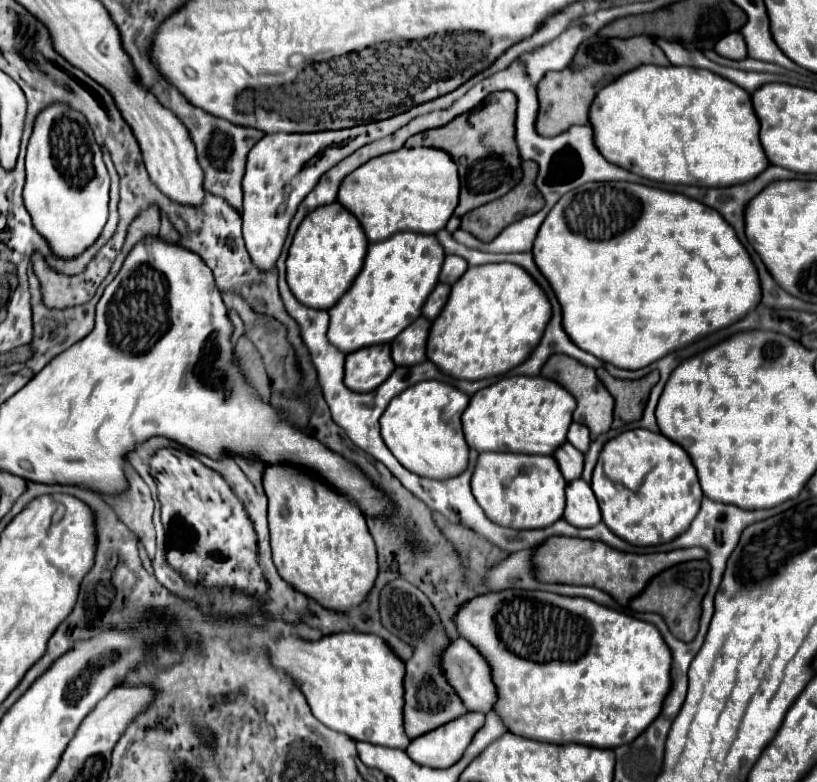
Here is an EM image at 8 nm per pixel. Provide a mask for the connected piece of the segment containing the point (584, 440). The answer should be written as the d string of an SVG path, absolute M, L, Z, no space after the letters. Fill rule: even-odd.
M571 423L569 433L567 433L567 441L571 441L571 445L575 445L575 449L579 449L581 453L587 453L589 449L589 429L581 423Z

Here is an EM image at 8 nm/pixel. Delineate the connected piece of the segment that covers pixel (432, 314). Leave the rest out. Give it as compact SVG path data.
M439 283L439 285L435 287L435 291L429 295L429 299L425 301L425 305L423 305L423 317L427 317L429 321L433 321L433 319L441 313L443 305L447 303L449 293L451 293L451 285Z

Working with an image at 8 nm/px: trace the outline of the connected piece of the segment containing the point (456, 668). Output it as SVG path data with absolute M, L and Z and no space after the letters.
M455 639L451 641L451 645L447 645L447 649L443 651L441 657L441 665L443 665L443 673L445 677L451 681L451 687L455 689L455 693L459 693L463 705L467 705L469 711L481 711L481 713L489 713L497 695L495 695L495 685L491 681L491 671L487 661L479 655L479 651L465 639Z

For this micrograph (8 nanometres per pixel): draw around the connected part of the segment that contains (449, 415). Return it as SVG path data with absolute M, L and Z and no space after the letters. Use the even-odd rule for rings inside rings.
M415 383L391 399L381 415L381 437L397 461L409 471L429 479L455 477L467 469L469 459L469 447L461 431L461 415L467 405L469 395L449 383Z

